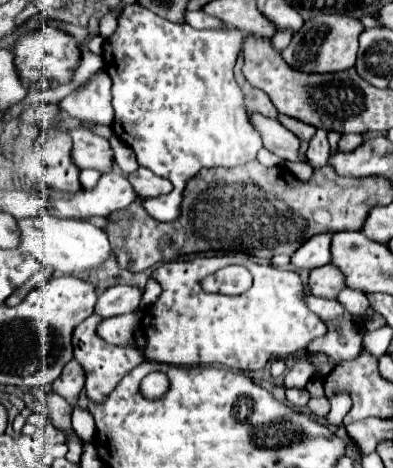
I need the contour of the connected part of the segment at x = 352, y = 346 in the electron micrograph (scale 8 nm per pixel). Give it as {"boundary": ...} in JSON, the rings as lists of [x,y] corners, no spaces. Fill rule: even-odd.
{"boundary":[[[306,294],[304,302],[328,326],[328,334],[310,342],[308,352],[328,354],[330,358],[334,358],[334,366],[338,366],[338,362],[358,358],[364,334],[364,324],[360,322],[360,318],[342,310],[342,306],[334,300],[324,300]]]}

